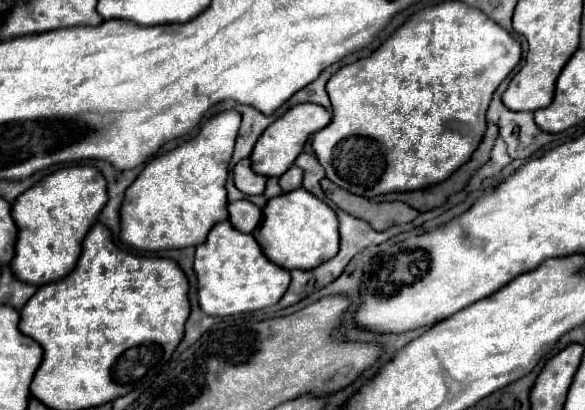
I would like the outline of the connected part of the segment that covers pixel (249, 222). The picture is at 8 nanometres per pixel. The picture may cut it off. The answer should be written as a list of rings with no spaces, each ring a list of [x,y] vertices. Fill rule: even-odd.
[[[250,200],[230,202],[228,212],[230,212],[230,222],[234,224],[234,228],[238,228],[246,234],[254,232],[254,228],[258,226],[258,222],[262,218],[262,210],[256,204],[252,204]]]

